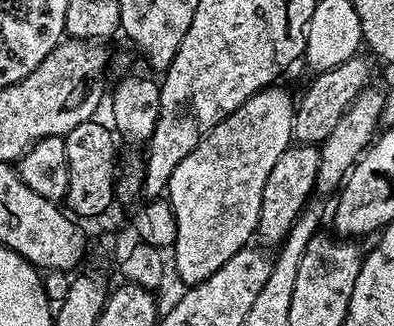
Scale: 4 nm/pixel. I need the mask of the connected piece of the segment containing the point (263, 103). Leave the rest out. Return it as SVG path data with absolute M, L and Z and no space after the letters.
M274 84L260 90L258 94L247 99L238 110L231 112L231 116L227 116L222 122L215 124L215 128L211 128L211 132L207 132L207 136L203 136L203 140L199 140L197 147L183 160L179 160L179 168L175 168L175 172L171 172L167 201L173 207L174 219L177 222L177 238L171 247L171 253L173 253L173 260L171 256L171 266L172 269L173 266L177 269L178 276L185 281L185 284L207 280L207 276L211 276L216 270L223 268L223 264L227 264L227 260L231 260L231 256L235 256L235 252L246 249L250 245L249 237L254 237L257 234L259 208L263 204L263 184L267 184L267 176L271 176L271 168L275 168L275 160L279 160L279 156L283 156L285 149L293 142L295 98L292 98L287 91L280 90L279 87L280 85Z

